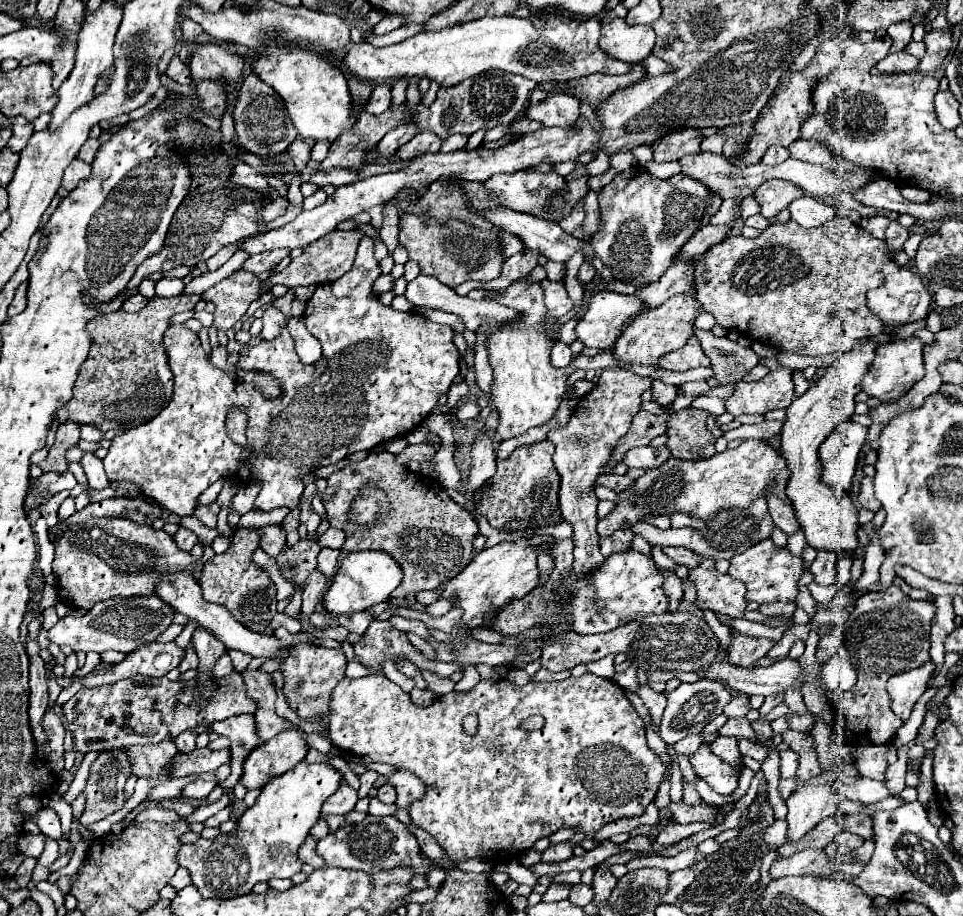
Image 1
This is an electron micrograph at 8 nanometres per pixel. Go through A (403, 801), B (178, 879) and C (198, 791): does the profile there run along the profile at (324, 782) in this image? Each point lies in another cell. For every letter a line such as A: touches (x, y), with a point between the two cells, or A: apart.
A: apart
B: touches (188, 872)
C: apart

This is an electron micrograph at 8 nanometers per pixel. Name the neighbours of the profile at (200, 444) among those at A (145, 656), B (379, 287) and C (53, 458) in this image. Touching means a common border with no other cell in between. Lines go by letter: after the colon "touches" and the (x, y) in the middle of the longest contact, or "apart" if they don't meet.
A: apart
B: touches (372, 287)
C: apart

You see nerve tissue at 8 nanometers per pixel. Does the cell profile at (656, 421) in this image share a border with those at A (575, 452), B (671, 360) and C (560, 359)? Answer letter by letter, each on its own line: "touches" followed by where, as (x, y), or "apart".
A: touches (622, 437)
B: apart
C: apart

